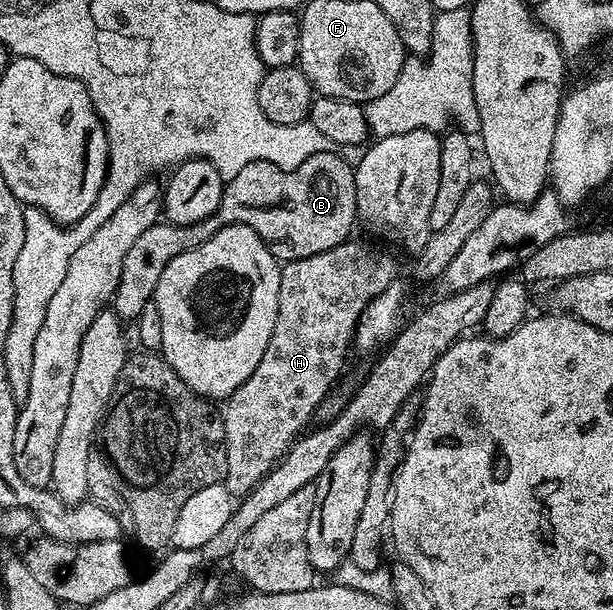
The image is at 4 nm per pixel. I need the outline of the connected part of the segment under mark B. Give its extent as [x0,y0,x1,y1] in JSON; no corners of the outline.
[113,151,357,322]

